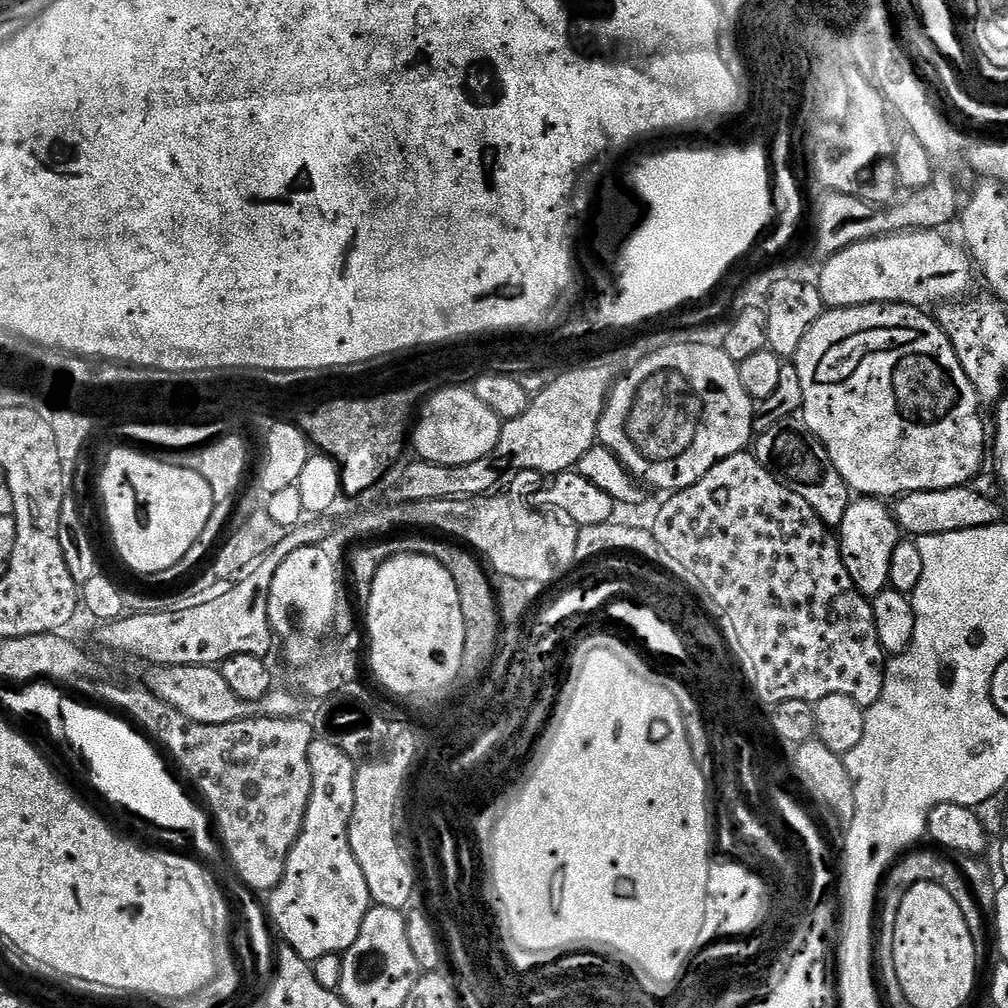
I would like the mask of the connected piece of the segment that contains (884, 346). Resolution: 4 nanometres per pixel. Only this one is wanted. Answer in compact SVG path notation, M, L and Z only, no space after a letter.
M902 303L866 304L828 310L818 318L818 322L814 322L814 326L810 326L806 338L802 338L802 346L798 346L798 354L794 357L798 378L802 382L804 425L815 434L818 442L822 442L822 446L826 446L830 462L834 462L838 474L842 474L849 489L861 497L899 498L905 496L907 492L963 488L971 485L977 474L985 467L984 420L979 416L982 401L978 398L970 378L966 378L966 370L962 370L962 362L958 362L958 354L954 354L950 338L946 338L939 323L933 317L931 320L926 313L928 312L919 307Z

